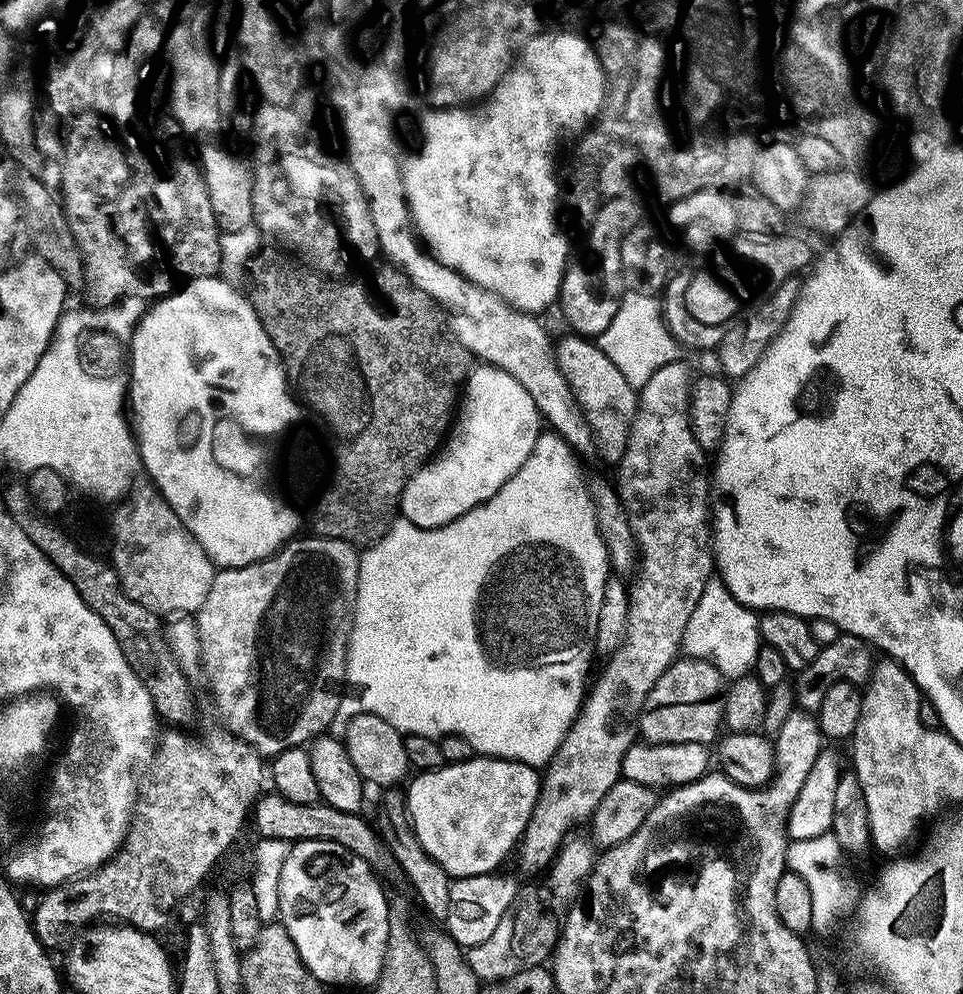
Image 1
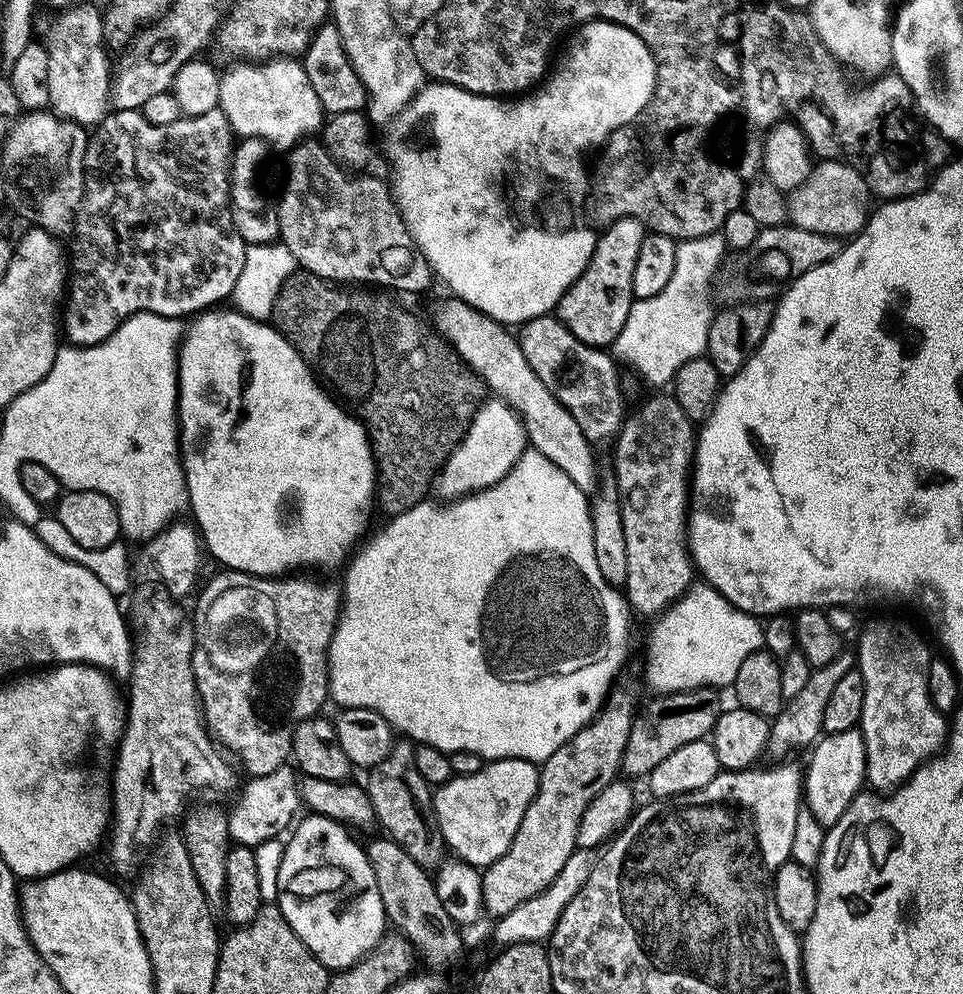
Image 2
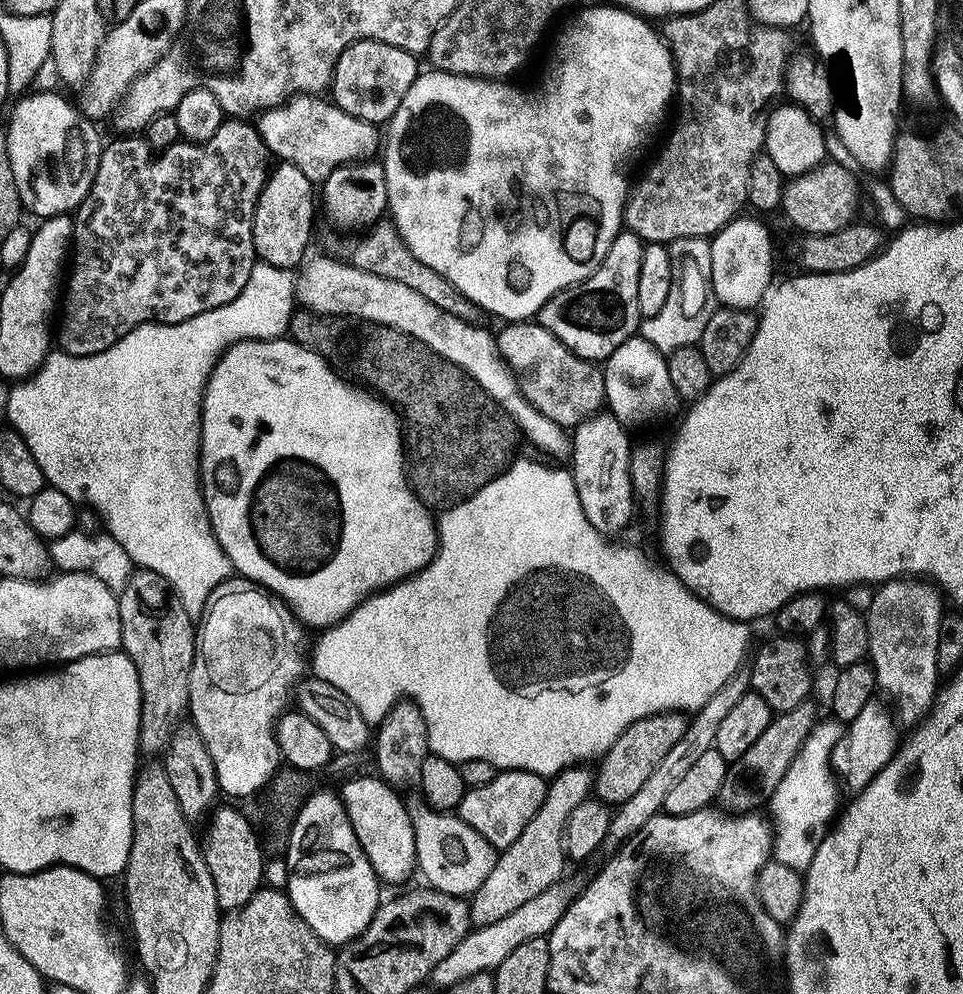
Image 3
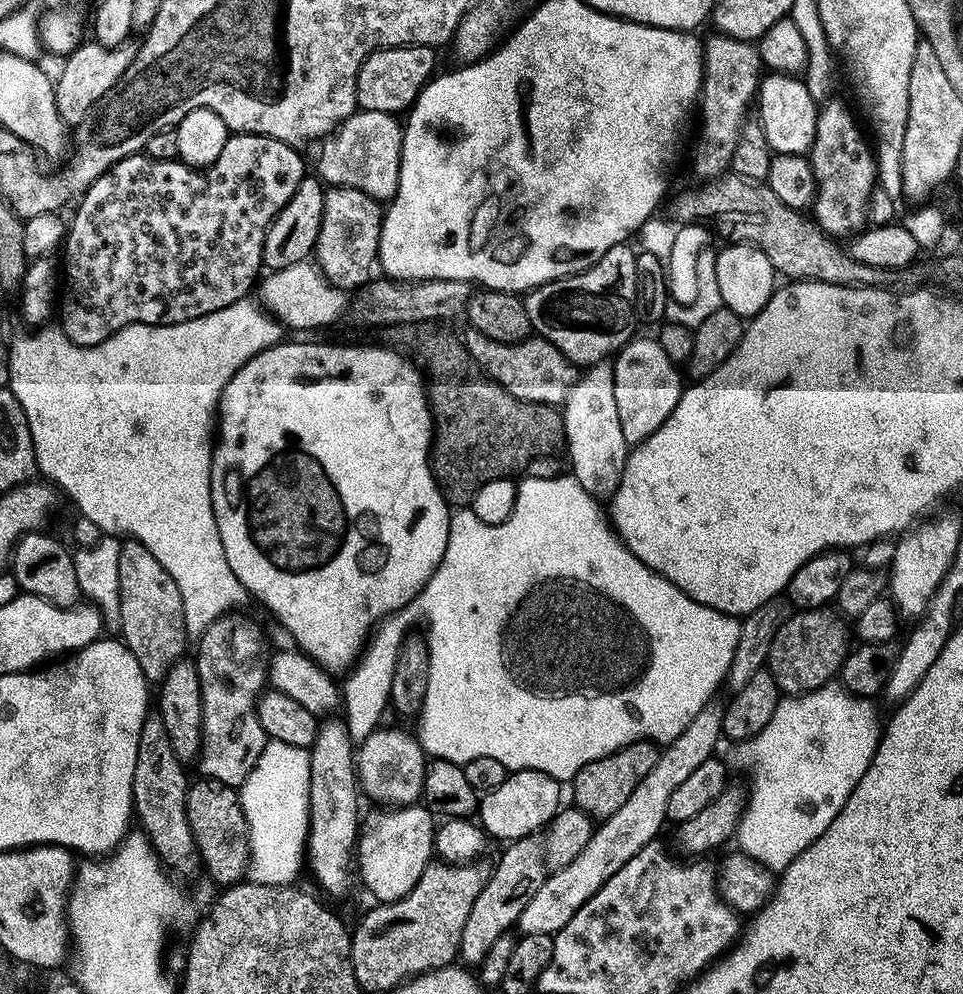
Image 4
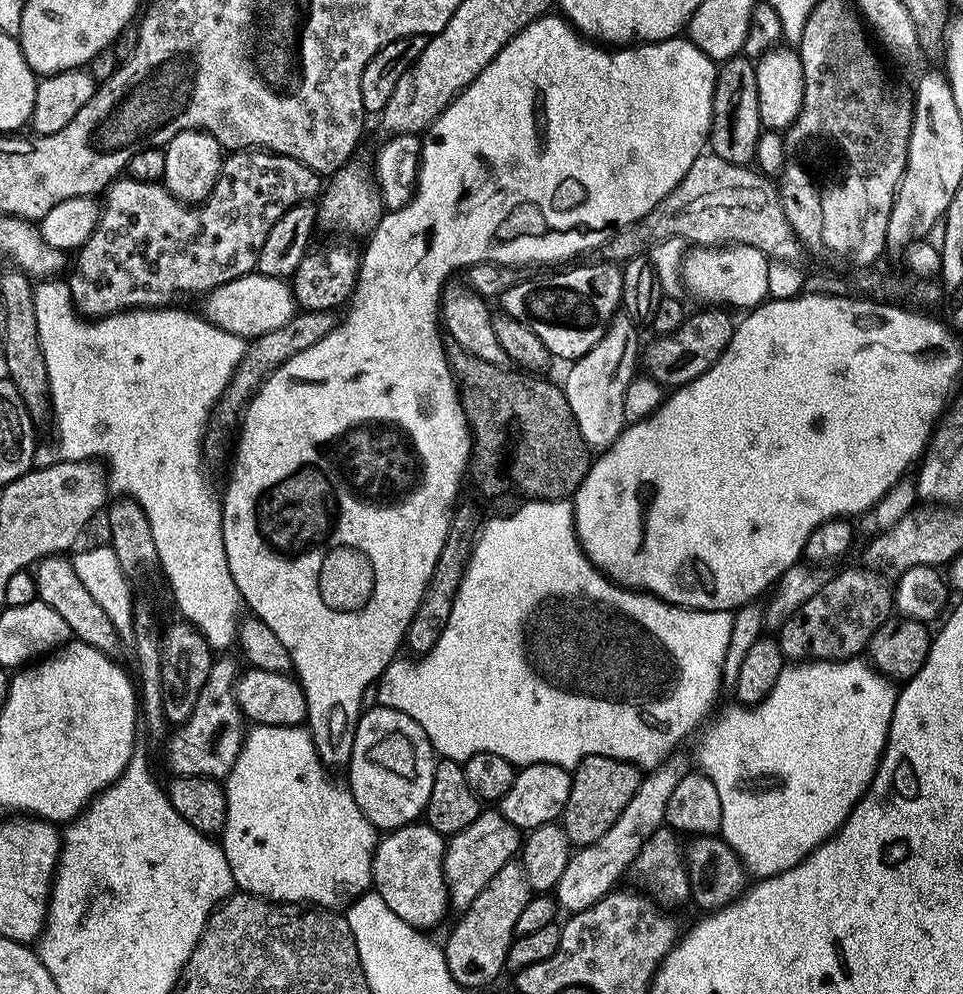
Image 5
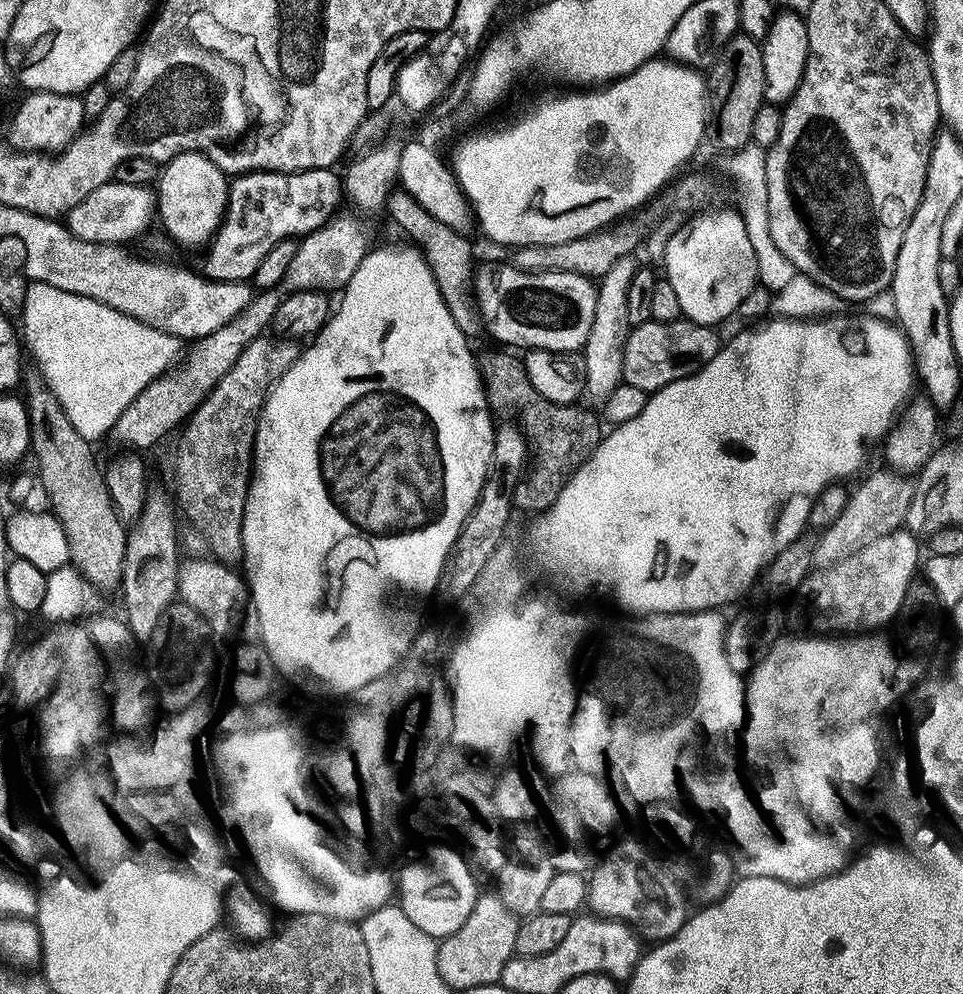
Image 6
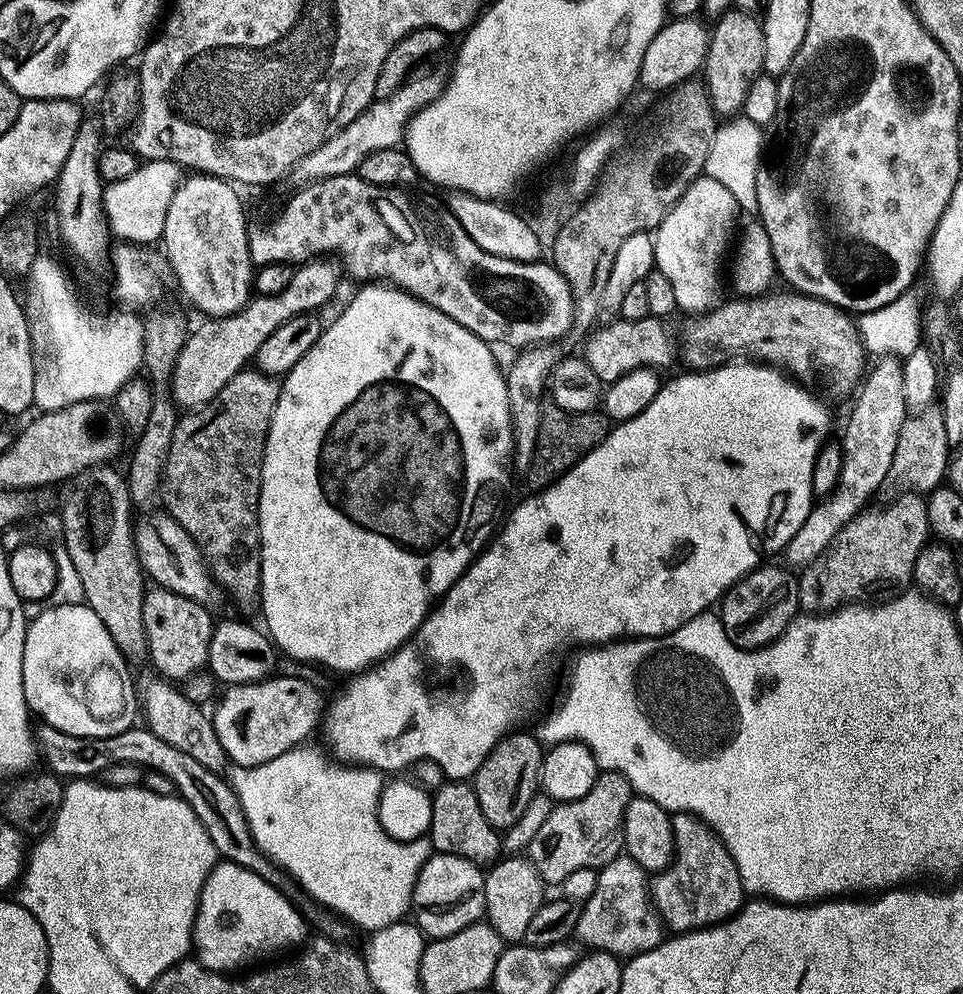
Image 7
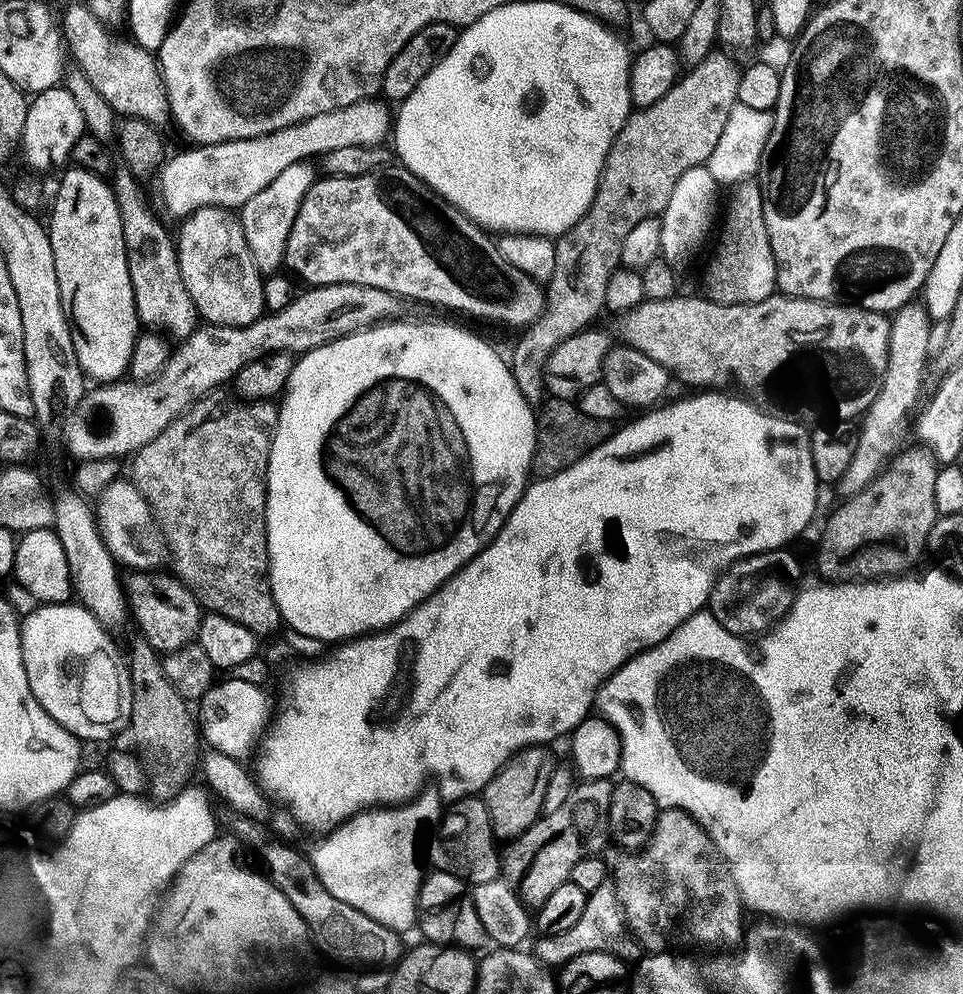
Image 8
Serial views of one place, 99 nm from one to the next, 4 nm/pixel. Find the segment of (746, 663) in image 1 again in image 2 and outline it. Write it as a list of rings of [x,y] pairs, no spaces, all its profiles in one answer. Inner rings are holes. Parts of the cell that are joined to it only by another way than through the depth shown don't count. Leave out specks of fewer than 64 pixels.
[[[703,582],[693,583],[653,624],[656,625],[648,640],[648,664],[660,668],[660,676],[650,677],[648,684],[656,694],[691,688],[727,689],[742,662],[761,651],[764,642],[764,628],[757,617],[738,610],[718,590]]]

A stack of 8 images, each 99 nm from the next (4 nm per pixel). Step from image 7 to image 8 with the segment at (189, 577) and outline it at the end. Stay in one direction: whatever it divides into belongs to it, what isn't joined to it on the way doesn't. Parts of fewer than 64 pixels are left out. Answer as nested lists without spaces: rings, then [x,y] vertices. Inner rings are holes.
[[[121,478],[100,490],[96,500],[96,517],[100,537],[106,542],[117,565],[137,572],[151,572],[159,569],[163,560],[169,559],[168,544],[152,508],[130,480]]]

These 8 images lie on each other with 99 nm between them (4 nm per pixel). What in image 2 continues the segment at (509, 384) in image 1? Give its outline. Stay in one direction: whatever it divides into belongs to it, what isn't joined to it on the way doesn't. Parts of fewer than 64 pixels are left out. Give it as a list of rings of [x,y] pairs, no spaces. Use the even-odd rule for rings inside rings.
[[[499,398],[485,399],[476,411],[468,433],[448,455],[448,461],[434,481],[434,492],[444,502],[470,496],[473,492],[483,492],[485,488],[498,483],[519,462],[527,447],[529,442],[527,434],[524,433],[524,421],[516,415],[516,411]]]

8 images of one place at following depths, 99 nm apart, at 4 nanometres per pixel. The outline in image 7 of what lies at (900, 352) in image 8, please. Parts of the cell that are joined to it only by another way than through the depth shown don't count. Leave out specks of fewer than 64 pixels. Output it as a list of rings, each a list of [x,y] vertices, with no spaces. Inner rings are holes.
[[[885,355],[875,362],[876,369],[867,373],[866,379],[859,385],[858,395],[855,397],[856,405],[852,408],[852,413],[848,416],[848,425],[844,428],[844,442],[842,441],[843,456],[841,458],[841,476],[833,492],[823,497],[815,506],[808,511],[806,522],[798,526],[798,534],[790,538],[790,542],[782,550],[783,563],[792,570],[803,570],[814,562],[830,546],[830,542],[842,530],[842,526],[850,523],[854,517],[863,512],[868,500],[877,491],[883,489],[884,479],[888,477],[890,462],[894,460],[894,446],[898,446],[900,431],[906,419],[906,411],[903,400],[903,363],[893,355]]]

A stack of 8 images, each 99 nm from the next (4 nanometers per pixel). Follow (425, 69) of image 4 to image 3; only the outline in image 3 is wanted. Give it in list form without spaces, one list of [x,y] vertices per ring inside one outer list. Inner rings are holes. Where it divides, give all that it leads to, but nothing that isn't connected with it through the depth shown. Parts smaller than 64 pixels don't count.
[[[355,40],[336,59],[336,69],[332,71],[330,99],[346,114],[359,120],[380,126],[392,119],[406,98],[406,90],[414,86],[422,65],[416,61],[417,53],[407,48],[390,46],[381,40]]]

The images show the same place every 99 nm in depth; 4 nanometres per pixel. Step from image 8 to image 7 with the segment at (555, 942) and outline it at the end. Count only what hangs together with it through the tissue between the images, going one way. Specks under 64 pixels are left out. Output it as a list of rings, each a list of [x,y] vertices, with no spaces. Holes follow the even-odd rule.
[[[621,854],[599,869],[596,877],[598,886],[581,907],[575,939],[580,939],[585,949],[608,952],[617,958],[641,956],[657,948],[666,939],[666,929],[652,906],[649,873],[634,858]]]

